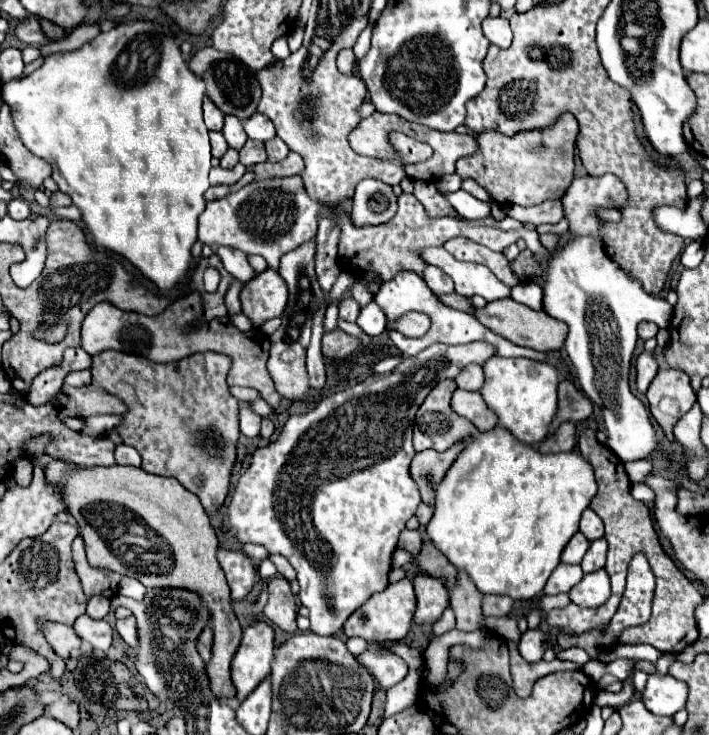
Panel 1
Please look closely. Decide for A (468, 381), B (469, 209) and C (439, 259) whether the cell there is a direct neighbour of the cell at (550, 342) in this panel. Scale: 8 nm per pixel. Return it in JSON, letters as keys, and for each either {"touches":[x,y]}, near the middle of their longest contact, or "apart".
{"A":"apart","B":"apart","C":{"touches":[499,299]}}

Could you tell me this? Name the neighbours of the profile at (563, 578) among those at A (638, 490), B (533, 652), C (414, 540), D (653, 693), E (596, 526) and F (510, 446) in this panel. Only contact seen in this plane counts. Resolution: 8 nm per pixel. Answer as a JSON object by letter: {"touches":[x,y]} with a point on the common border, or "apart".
{"A":"apart","B":"apart","C":"apart","D":"apart","E":"apart","F":{"touches":[549,577]}}

